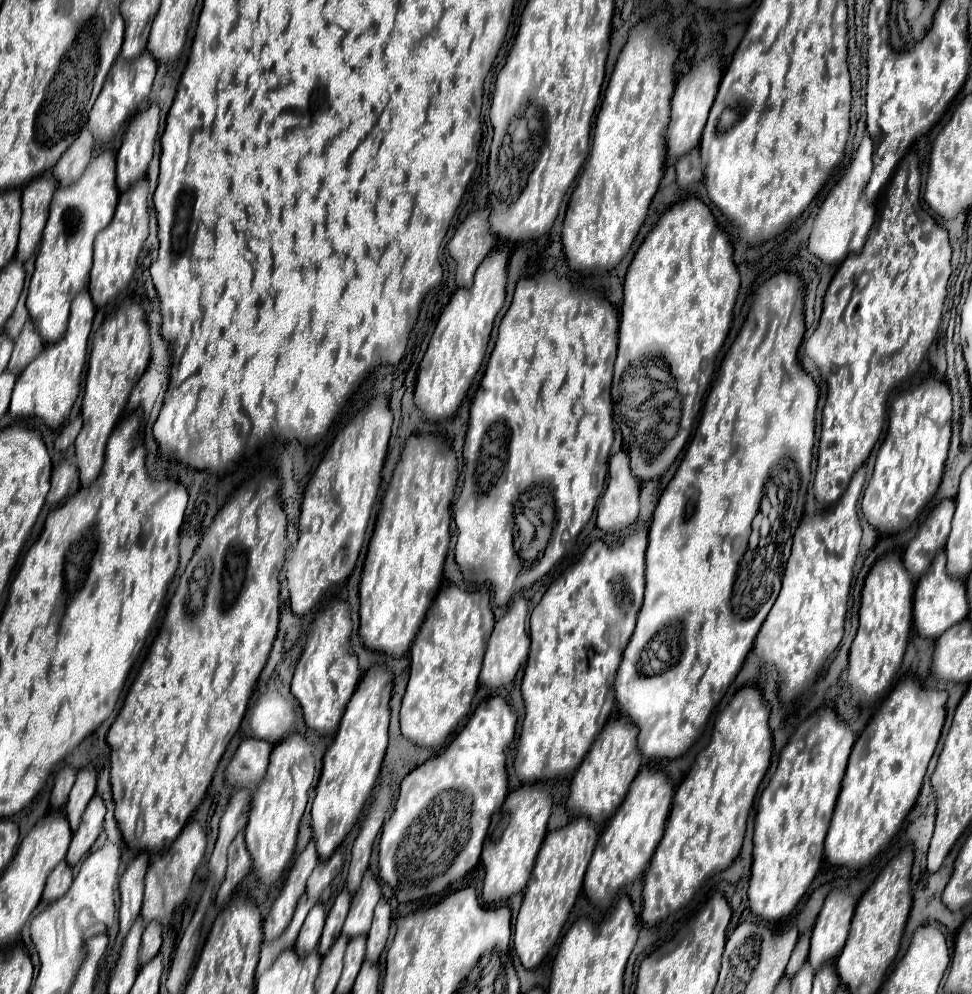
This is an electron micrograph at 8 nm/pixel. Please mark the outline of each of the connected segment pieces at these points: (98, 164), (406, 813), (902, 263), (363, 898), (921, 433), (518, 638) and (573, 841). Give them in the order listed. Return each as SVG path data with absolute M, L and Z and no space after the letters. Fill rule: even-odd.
M105 150L93 158L75 186L59 186L53 194L51 214L43 230L35 272L29 284L27 310L45 342L57 342L69 324L71 300L87 288L93 264L93 240L111 222L119 190L115 186L115 152Z
M501 696L483 700L465 728L439 756L423 762L403 778L395 812L383 826L379 840L379 876L391 884L399 902L413 902L439 894L451 882L461 880L479 862L491 814L501 808L507 798L505 750L515 738L515 724L517 716Z
M911 150L897 166L889 188L887 202L877 216L877 222L867 238L867 244L861 254L855 254L855 262L843 264L827 288L823 314L817 330L805 344L805 354L817 364L823 378L829 382L829 398L823 408L823 430L819 440L819 456L817 456L817 474L813 482L815 500L821 508L833 506L845 488L849 486L851 476L863 466L869 458L875 442L881 436L887 412L887 398L895 382L903 380L907 374L917 370L925 352L937 336L943 302L947 296L947 280L951 276L951 244L949 234L941 228L931 216L927 216L919 202L921 190L921 172L917 152ZM867 270L869 282L865 282L863 290L863 310L855 308L853 316L845 316L853 290L855 290L855 274L857 278Z
M367 870L363 876L363 884L359 888L359 892L353 896L351 902L351 910L349 916L343 924L343 932L345 936L353 938L353 936L365 936L371 928L371 920L373 920L373 908L381 898L381 888L379 882L375 880L373 872Z
M925 380L900 395L891 404L889 434L879 448L875 472L865 488L861 510L881 534L907 530L935 496L951 440L951 392L943 382Z
M517 598L511 604L511 608L507 610L507 614L495 624L495 630L493 630L493 634L489 638L489 644L487 644L487 652L485 652L485 660L483 660L483 670L481 670L481 676L479 676L479 682L483 686L497 688L497 686L513 682L517 672L519 672L519 668L527 662L529 642L531 642L529 634L527 634L527 628L525 628L527 616L529 616L527 600L525 598Z
M589 818L571 820L567 826L551 830L545 836L515 924L515 952L519 954L523 968L533 970L535 966L539 966L539 962L557 942L581 890L583 876L597 844L597 838L597 828L593 826L593 822L589 822Z

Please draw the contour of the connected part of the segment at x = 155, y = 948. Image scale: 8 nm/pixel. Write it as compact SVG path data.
M151 922L143 932L143 942L139 950L139 966L149 962L159 952L159 948L161 948L161 924Z

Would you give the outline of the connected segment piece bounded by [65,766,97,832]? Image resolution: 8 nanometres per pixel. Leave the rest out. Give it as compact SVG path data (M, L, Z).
M91 766L79 770L77 774L77 780L75 780L75 786L69 794L69 802L65 806L65 814L67 814L67 820L71 824L71 830L75 832L81 824L81 816L89 804L89 800L93 798L95 794L95 770Z

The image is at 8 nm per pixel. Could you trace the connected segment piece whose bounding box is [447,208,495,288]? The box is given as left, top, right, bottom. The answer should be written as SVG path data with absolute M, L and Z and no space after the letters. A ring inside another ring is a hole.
M489 208L471 212L457 228L455 236L447 244L453 260L457 262L457 286L471 288L473 274L483 258L495 246L495 236L489 230Z

